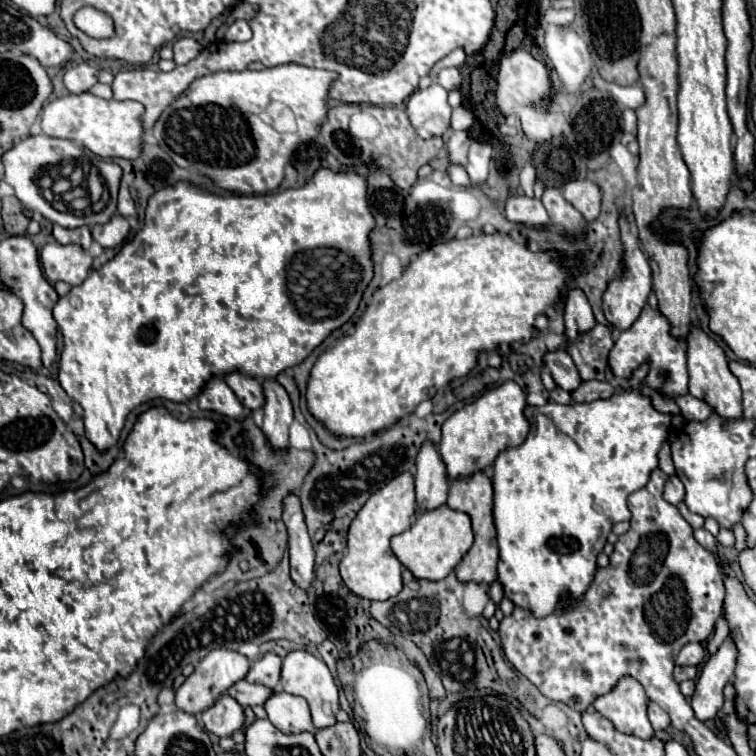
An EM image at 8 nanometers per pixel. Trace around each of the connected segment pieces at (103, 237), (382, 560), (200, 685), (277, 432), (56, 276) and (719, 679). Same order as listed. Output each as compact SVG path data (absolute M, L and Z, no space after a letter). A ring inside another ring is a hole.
M112 215L112 219L106 225L94 225L92 227L92 237L98 241L102 247L116 247L128 237L128 223L120 215Z
M402 473L394 477L380 491L372 493L364 507L358 511L348 529L348 553L342 557L340 575L344 585L358 597L370 601L384 601L402 589L402 565L390 551L390 539L406 531L416 519L414 477Z
M216 649L216 651L210 651L202 661L200 665L196 667L196 671L180 685L180 689L176 691L176 707L182 709L182 711L188 711L192 715L204 711L206 707L210 707L224 691L228 691L228 687L232 687L236 681L244 679L246 673L250 669L250 661L240 655L238 651L232 651L232 649Z
M264 379L264 423L262 429L268 435L272 447L288 447L288 427L294 419L292 403L286 389L276 379Z
M50 243L40 251L40 261L50 283L64 281L70 285L80 285L92 269L90 253L76 243Z
M728 637L718 649L718 653L708 659L700 679L696 681L696 691L692 695L690 705L698 721L710 721L718 715L724 703L722 689L732 679L734 665L736 665L736 647Z

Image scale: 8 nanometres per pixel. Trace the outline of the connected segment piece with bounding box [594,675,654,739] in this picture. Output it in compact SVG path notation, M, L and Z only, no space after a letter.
M630 675L622 677L612 687L612 691L600 695L594 701L594 709L610 719L618 731L650 739L654 735L654 729L646 717L646 705L648 697L644 689Z

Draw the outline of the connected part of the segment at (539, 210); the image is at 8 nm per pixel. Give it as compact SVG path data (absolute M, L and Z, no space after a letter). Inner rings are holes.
M514 191L508 193L508 199L504 203L504 211L512 223L526 223L526 225L540 227L540 225L546 225L550 221L540 199L524 197L524 195L518 195Z

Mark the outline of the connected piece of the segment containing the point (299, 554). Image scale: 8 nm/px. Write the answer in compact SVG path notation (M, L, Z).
M296 495L284 499L284 523L288 527L290 577L300 589L310 589L314 581L314 549L304 527L300 501Z

